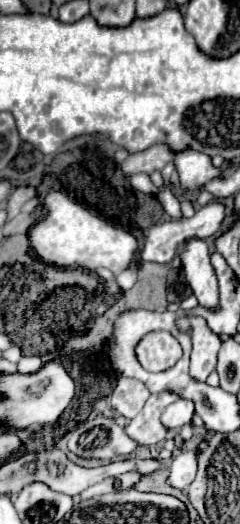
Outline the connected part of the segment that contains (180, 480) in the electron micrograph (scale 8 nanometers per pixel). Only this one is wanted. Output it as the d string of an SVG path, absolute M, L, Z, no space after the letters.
M200 440L194 448L188 448L188 450L182 450L176 454L172 466L170 466L170 476L168 476L168 482L174 486L174 488L180 488L180 490L186 490L194 476L196 476L196 468L198 468L198 454L208 446L206 440Z

